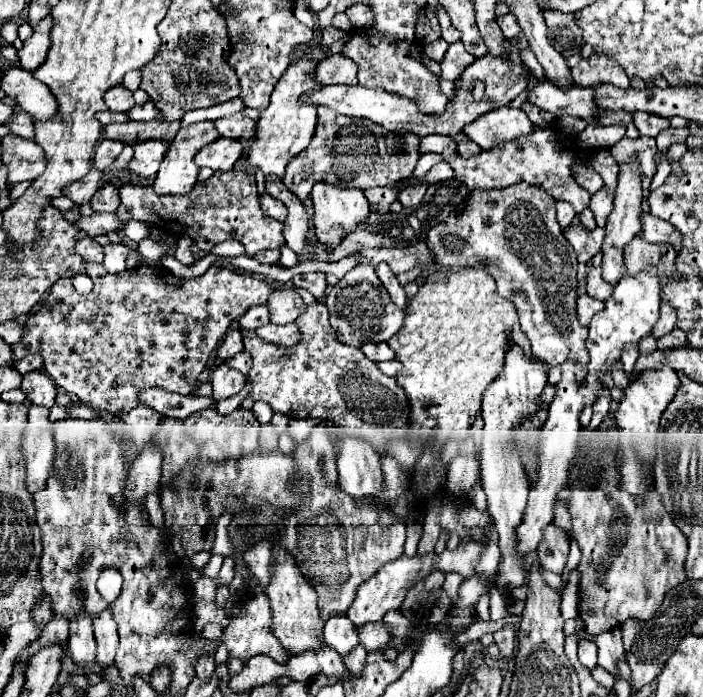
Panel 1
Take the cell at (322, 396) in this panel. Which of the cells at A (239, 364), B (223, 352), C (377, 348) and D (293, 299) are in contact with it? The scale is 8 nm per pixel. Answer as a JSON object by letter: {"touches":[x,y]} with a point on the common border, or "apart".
{"A":{"touches":[252,360]},"B":{"touches":[242,338]},"C":{"touches":[366,355]},"D":{"touches":[301,314]}}

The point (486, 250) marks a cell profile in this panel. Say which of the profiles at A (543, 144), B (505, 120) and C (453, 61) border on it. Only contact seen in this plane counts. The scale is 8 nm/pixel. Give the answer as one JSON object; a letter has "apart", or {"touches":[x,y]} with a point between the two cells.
{"A":{"touches":[518,183]},"B":"apart","C":"apart"}

